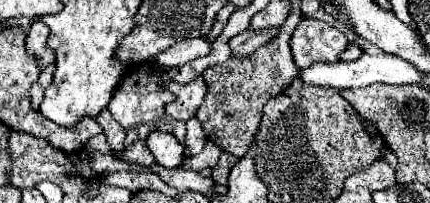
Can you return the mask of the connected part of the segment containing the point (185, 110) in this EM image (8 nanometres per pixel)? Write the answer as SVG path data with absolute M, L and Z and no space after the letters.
M195 78L193 82L189 84L177 84L177 82L167 82L165 84L167 90L171 90L175 94L175 102L167 104L167 114L175 120L183 120L187 122L189 118L195 116L197 108L201 106L203 98L205 98L205 92L207 92L207 86L203 82L203 78Z

